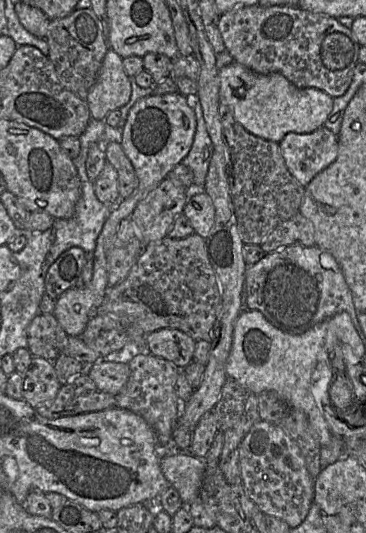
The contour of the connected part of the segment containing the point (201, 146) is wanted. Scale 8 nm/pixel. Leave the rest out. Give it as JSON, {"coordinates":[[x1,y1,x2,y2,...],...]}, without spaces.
{"coordinates":[[196,102,193,110,196,117,196,131,191,149,181,163,186,165,194,175,192,187,204,187,213,156,213,144,206,129,200,102]]}

